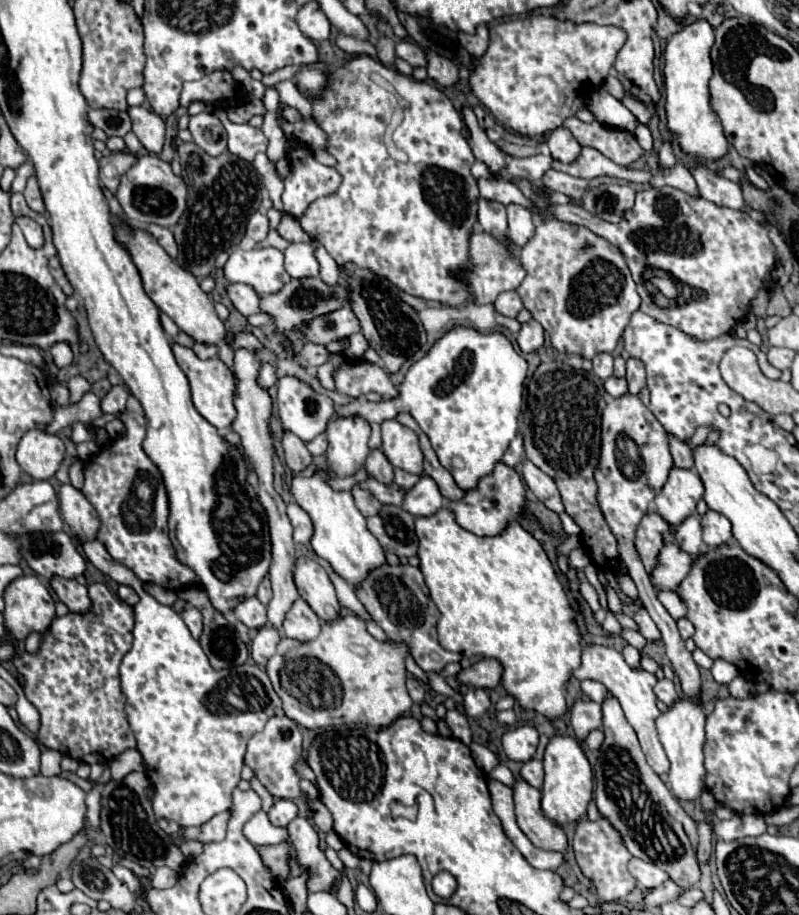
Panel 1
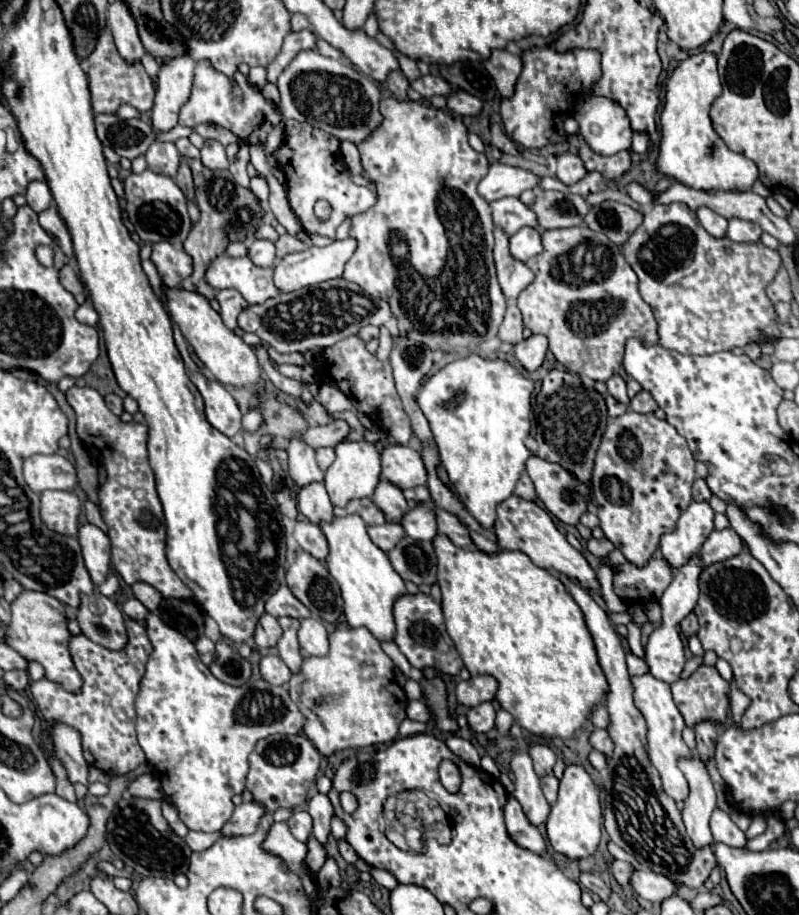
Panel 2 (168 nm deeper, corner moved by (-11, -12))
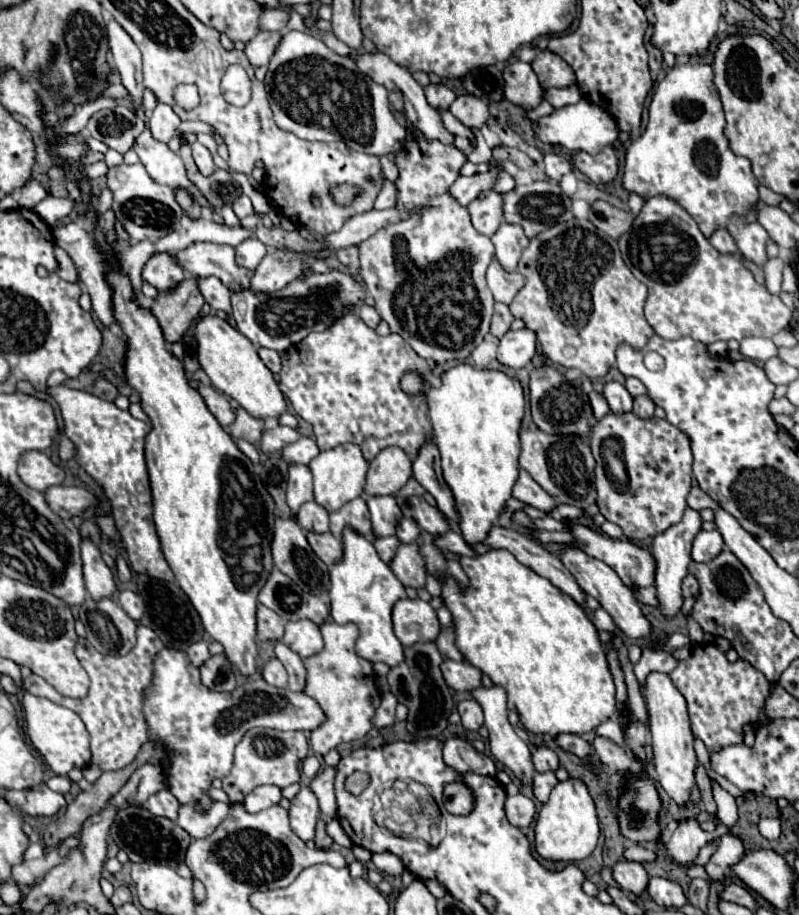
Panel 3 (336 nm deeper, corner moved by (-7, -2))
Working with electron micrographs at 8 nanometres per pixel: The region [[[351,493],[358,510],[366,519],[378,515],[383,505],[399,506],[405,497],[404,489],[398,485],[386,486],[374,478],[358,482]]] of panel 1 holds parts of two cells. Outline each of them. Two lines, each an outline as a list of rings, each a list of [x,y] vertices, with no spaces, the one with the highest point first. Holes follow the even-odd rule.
[[[366,478],[366,480],[358,482],[357,485],[361,490],[370,491],[370,494],[374,495],[374,498],[383,505],[399,506],[405,497],[404,489],[400,489],[398,485],[386,486],[374,478]]]
[[[354,485],[351,493],[362,516],[367,519],[379,514],[383,504],[376,500],[374,495],[370,494],[370,491],[361,490],[358,485]]]

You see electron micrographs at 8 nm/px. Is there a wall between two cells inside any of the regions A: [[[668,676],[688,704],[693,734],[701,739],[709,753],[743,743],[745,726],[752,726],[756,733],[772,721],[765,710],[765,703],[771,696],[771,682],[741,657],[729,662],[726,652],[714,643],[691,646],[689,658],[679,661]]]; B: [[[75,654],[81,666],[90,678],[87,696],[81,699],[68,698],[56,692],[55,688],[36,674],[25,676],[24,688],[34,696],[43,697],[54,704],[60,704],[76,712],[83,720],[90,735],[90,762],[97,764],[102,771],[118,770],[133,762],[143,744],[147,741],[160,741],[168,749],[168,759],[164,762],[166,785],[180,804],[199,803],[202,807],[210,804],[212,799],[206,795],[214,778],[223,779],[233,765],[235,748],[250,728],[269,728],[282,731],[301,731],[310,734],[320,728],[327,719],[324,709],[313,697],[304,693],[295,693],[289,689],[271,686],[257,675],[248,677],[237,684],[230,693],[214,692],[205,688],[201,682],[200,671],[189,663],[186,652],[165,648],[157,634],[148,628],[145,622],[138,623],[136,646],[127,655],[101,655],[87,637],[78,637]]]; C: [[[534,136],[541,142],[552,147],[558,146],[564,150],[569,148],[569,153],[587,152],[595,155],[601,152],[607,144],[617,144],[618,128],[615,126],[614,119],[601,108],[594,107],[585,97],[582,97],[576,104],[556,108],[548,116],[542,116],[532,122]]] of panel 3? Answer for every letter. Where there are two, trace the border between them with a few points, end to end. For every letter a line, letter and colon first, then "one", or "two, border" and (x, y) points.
A: one
B: two, border (164, 647), (154, 658), (152, 681), (144, 692), (143, 713), (147, 725), (148, 740)
C: one

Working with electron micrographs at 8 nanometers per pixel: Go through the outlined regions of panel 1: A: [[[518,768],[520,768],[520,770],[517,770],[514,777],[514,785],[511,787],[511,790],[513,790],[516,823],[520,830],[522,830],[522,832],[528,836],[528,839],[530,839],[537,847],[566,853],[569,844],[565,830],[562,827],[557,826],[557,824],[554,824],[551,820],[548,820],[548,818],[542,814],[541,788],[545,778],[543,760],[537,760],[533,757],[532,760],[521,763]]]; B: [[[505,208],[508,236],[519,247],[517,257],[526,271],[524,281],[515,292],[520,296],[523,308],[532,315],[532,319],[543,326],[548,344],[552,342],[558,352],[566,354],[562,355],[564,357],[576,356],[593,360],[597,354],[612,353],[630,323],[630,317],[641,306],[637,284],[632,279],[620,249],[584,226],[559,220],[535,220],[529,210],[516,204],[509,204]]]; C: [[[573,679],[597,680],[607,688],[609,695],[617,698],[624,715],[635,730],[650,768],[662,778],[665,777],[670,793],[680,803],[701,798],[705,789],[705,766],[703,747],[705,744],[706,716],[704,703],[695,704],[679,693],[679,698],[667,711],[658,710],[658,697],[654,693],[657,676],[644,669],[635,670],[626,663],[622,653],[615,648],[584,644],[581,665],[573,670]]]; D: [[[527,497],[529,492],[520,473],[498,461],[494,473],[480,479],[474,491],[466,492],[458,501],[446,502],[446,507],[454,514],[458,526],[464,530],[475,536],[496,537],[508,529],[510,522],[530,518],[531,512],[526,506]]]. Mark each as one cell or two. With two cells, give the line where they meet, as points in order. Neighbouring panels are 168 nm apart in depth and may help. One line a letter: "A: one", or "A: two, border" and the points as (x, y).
A: two, border (517, 772), (524, 780), (540, 789)
B: two, border (535, 220), (532, 237), (519, 249)
C: two, border (661, 713), (655, 720), (655, 726), (659, 742), (670, 764), (665, 777)
D: one

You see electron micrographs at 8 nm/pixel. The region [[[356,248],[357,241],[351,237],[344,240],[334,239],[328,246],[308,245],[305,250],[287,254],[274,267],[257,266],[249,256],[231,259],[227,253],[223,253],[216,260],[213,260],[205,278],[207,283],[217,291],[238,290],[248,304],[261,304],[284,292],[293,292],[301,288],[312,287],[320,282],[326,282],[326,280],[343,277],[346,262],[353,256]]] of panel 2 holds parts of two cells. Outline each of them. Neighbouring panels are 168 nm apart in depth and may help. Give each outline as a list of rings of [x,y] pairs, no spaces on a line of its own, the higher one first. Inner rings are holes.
[[[351,237],[344,240],[334,239],[328,246],[308,245],[305,250],[287,254],[274,265],[274,282],[277,288],[284,293],[312,287],[320,282],[326,282],[326,280],[341,278],[346,262],[353,256],[356,248],[357,241]]]
[[[223,253],[209,266],[207,283],[217,291],[238,290],[248,304],[261,304],[281,294],[274,282],[274,267],[257,266],[249,256],[230,258]]]

